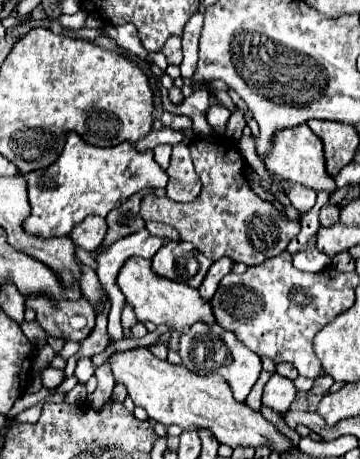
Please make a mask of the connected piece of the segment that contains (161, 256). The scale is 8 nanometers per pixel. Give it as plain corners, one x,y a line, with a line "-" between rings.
173,241
163,245
151,259
151,267
157,275
167,277
189,287
199,287
209,271
211,259
201,255
187,241

